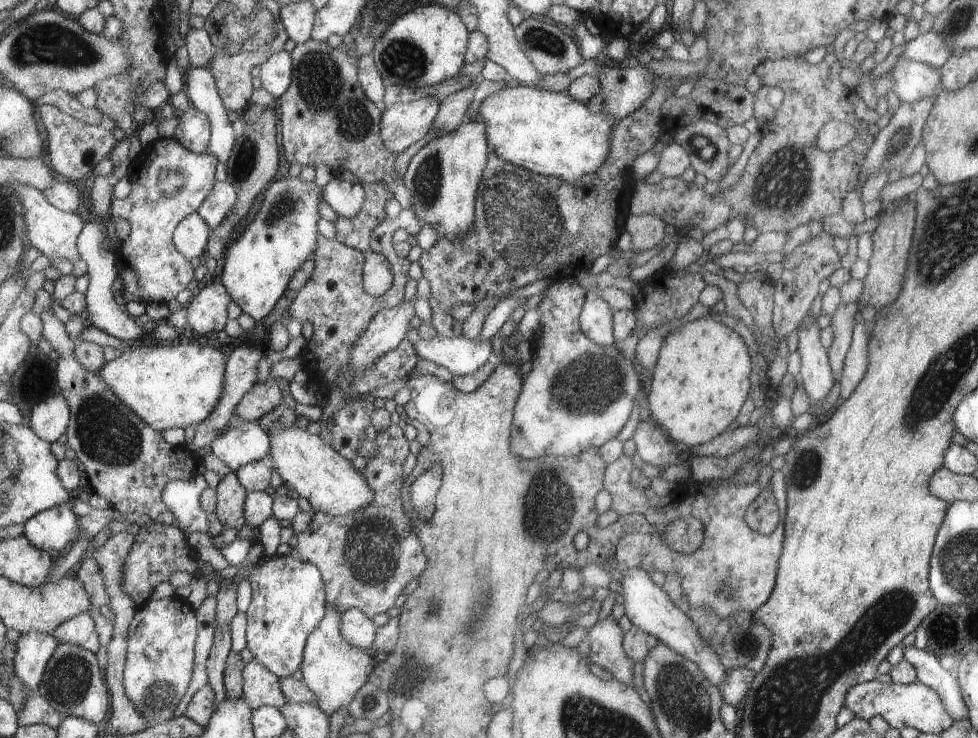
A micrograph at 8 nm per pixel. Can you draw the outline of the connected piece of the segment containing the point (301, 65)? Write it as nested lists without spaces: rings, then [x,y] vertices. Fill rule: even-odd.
[[[314,39],[307,40],[304,44],[296,45],[290,52],[293,60],[292,82],[290,88],[278,99],[280,110],[280,134],[283,135],[283,150],[285,160],[290,165],[298,162],[304,166],[320,166],[326,164],[338,172],[350,170],[361,183],[379,182],[392,191],[392,196],[400,202],[403,209],[411,208],[414,204],[414,195],[402,182],[399,183],[399,172],[396,171],[396,153],[388,152],[378,136],[382,124],[380,116],[383,116],[378,106],[366,98],[358,84],[359,64],[352,56],[340,50],[330,48],[326,42],[318,42]]]

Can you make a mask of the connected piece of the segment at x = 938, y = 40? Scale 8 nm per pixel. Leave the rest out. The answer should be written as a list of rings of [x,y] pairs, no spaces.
[[[936,32],[920,33],[914,40],[902,46],[900,60],[907,58],[912,62],[923,62],[924,64],[940,68],[947,58],[953,53],[950,46],[946,44],[943,34]]]

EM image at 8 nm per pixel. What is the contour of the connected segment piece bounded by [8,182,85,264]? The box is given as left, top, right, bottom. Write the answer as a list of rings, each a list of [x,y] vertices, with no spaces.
[[[12,182],[8,185],[12,186],[12,190],[19,196],[20,202],[24,204],[24,214],[28,224],[29,246],[40,250],[42,254],[48,256],[51,260],[66,258],[72,264],[80,260],[78,238],[85,225],[80,219],[80,215],[58,210],[58,208],[52,206],[51,201],[43,191],[36,190],[36,187],[18,184],[18,182]]]

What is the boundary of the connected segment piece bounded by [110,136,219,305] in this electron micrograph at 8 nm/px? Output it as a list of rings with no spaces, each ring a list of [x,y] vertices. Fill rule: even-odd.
[[[160,137],[156,142],[143,146],[128,167],[131,192],[125,199],[113,198],[110,214],[113,220],[126,218],[131,231],[116,252],[119,275],[122,278],[121,295],[126,302],[138,300],[150,304],[168,304],[172,296],[176,298],[192,280],[194,268],[190,260],[182,256],[173,241],[173,232],[186,216],[196,212],[211,194],[215,186],[215,170],[219,160],[213,154],[196,154],[171,137]],[[170,168],[170,172],[182,172],[184,186],[178,194],[166,196],[160,188],[160,172]]]

